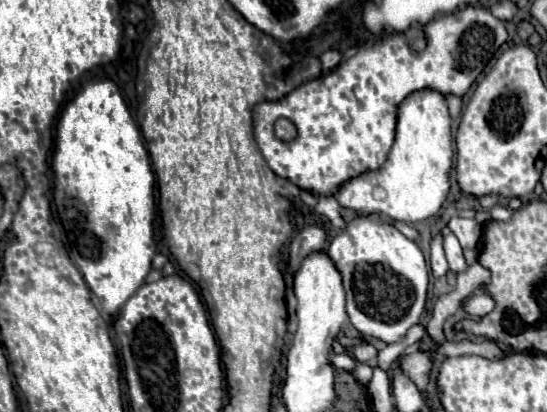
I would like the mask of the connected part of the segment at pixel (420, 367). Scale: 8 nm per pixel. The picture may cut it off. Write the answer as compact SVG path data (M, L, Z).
M415 352L415 354L409 354L403 362L401 362L401 368L409 374L409 378L419 386L419 390L425 388L427 380L429 380L429 370L431 370L431 360L429 360L429 354L421 354L421 352Z

